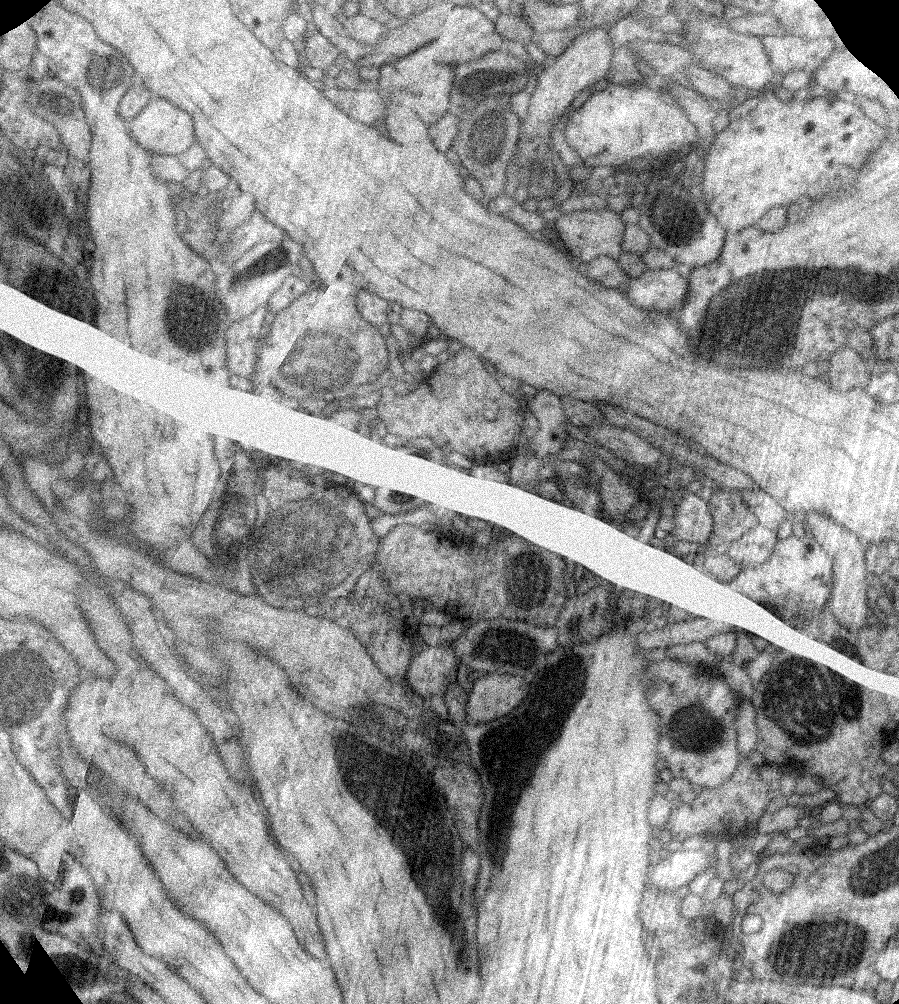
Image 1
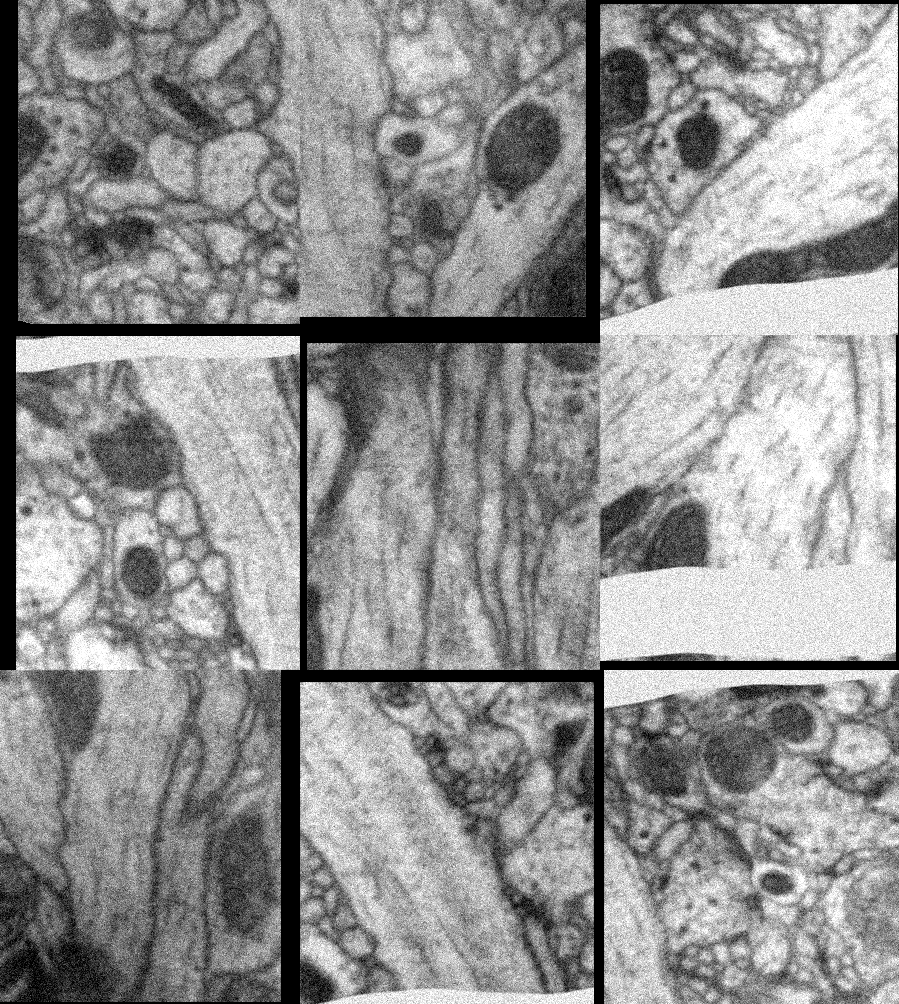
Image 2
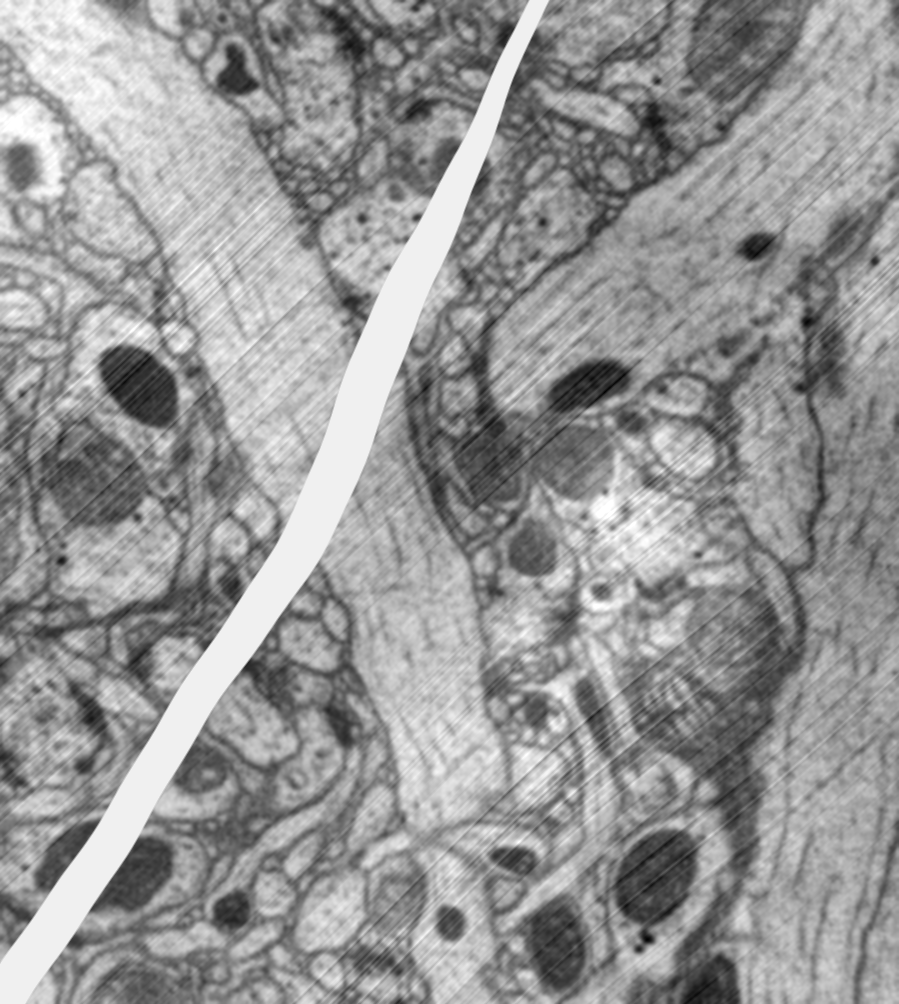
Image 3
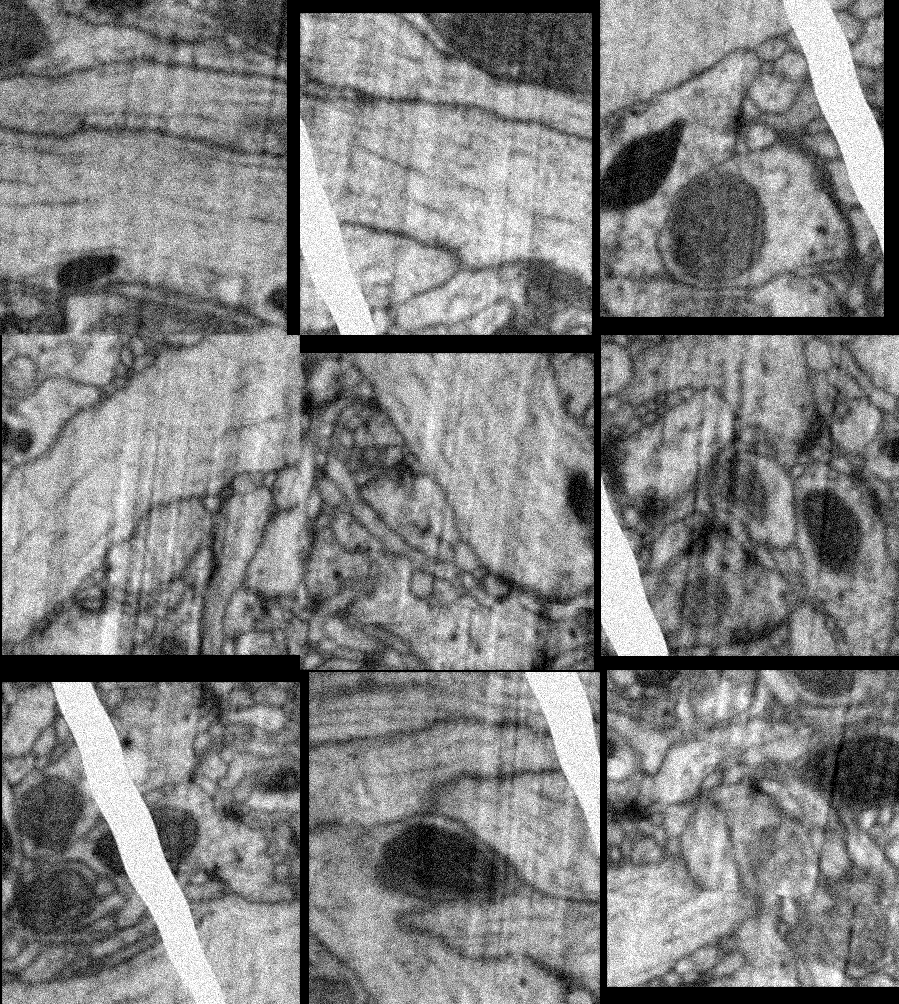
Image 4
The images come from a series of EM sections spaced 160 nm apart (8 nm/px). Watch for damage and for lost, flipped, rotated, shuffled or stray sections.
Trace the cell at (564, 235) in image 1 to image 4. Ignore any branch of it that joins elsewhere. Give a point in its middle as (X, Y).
(605, 373)

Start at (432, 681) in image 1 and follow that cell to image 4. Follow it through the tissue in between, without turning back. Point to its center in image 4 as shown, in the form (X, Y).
(35, 710)

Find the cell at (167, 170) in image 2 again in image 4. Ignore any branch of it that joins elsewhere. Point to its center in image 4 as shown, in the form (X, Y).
(851, 425)

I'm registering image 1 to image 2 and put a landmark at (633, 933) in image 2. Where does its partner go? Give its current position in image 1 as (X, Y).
(502, 340)

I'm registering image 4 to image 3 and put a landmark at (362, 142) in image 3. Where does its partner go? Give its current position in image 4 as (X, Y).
(385, 664)

